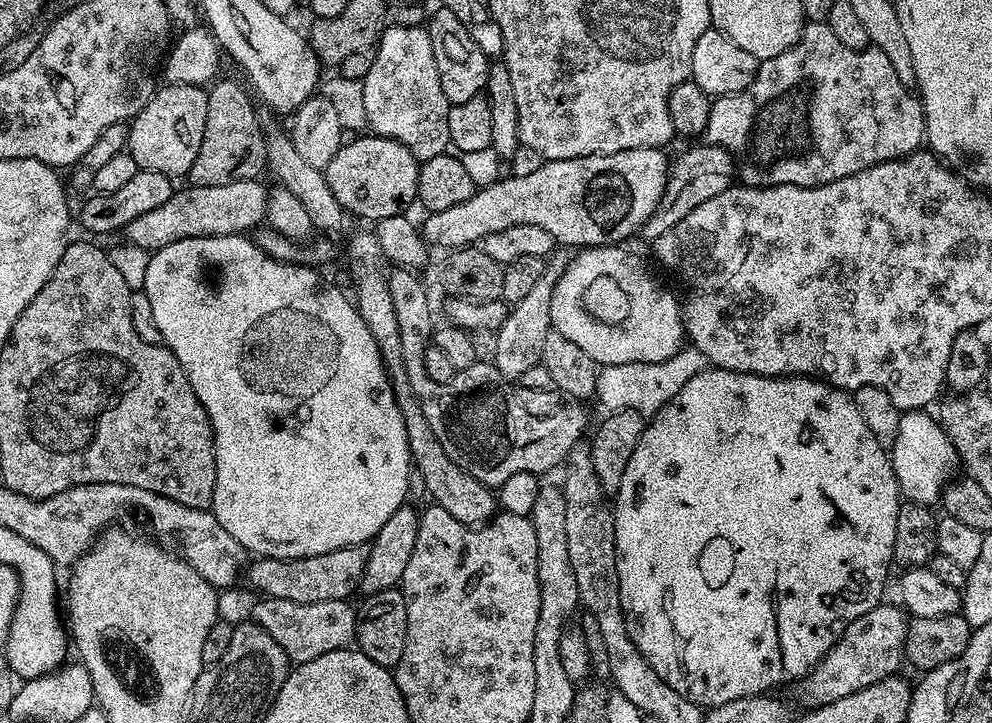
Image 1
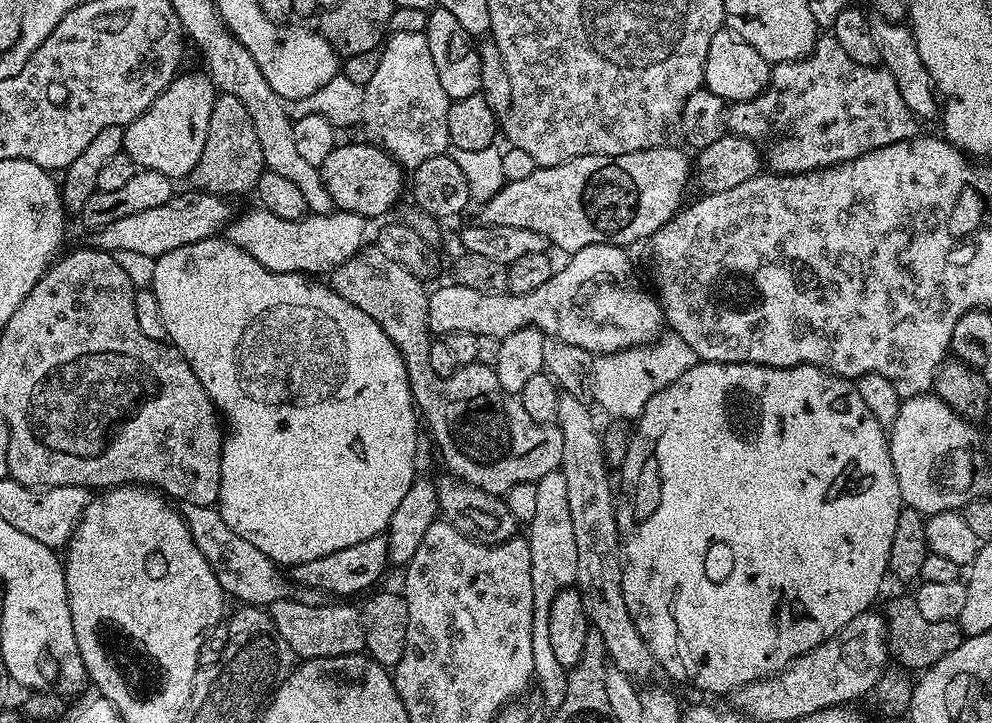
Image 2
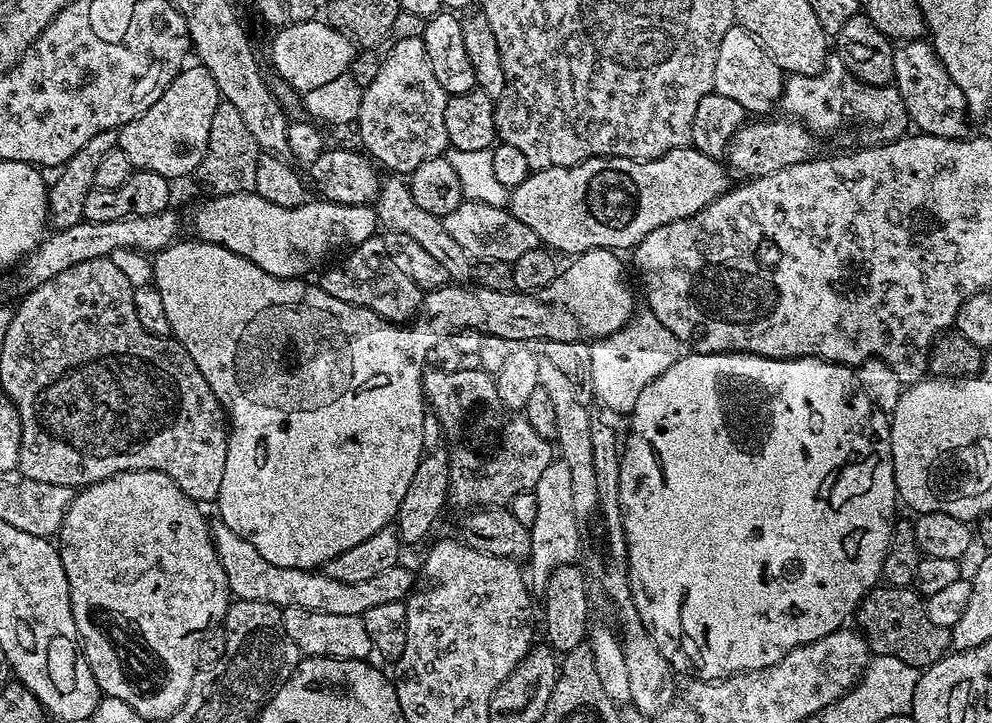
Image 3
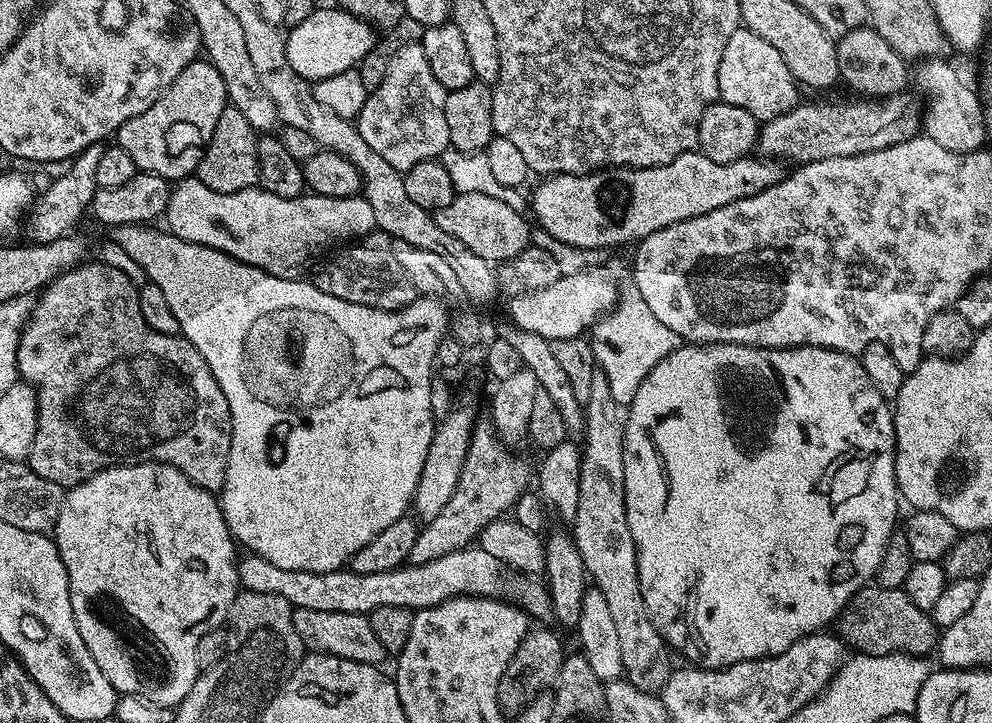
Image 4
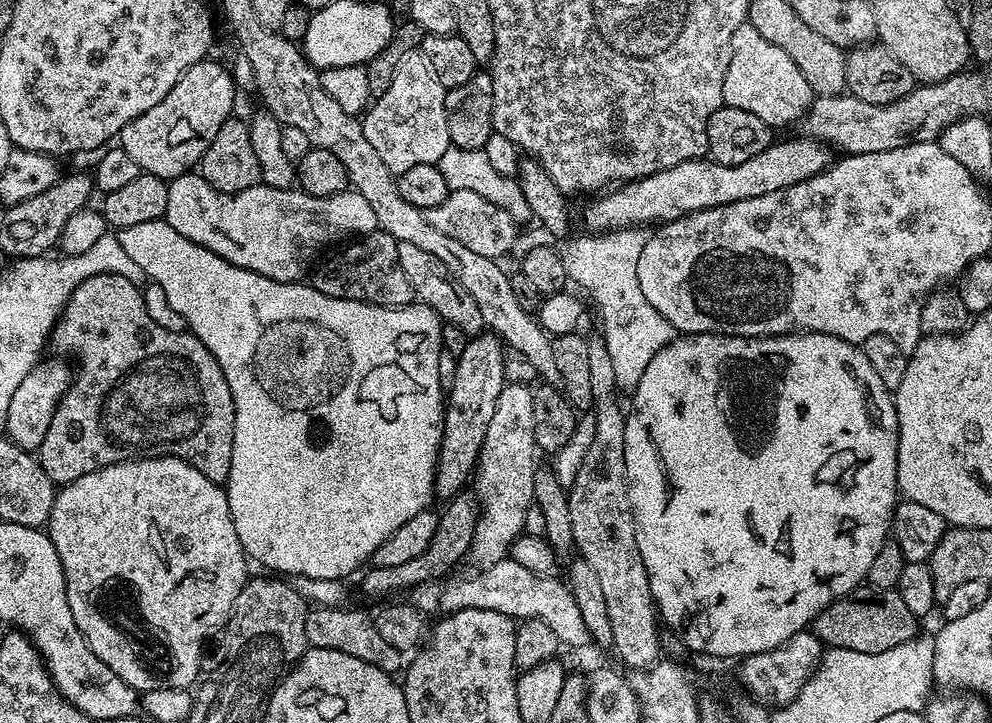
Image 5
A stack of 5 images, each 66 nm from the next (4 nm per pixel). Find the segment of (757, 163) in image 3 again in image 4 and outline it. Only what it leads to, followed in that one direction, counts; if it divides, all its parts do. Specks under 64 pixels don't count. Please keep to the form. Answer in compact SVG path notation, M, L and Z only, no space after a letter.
M905 90L896 96L878 99L852 99L856 100L848 100L845 104L800 102L786 114L763 121L760 125L759 151L781 162L794 160L794 164L799 166L809 164L811 160L835 156L850 158L870 154L874 150L886 150L890 146L898 146L898 142L921 135L926 104L915 91Z

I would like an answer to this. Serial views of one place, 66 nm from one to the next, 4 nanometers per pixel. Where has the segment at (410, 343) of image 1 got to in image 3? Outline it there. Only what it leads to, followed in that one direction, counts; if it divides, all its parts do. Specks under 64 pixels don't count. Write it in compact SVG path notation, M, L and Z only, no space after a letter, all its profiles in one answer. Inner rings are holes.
M379 235L362 242L345 256L348 257L338 261L333 268L319 273L318 286L326 294L354 306L369 308L393 324L411 321L420 311L425 293L395 264L394 258L390 258L390 250L386 250L386 242ZM465 366L456 372L439 372L429 367L424 374L424 399L436 411L444 432L448 435L448 473L450 486L448 494L451 503L463 510L477 508L502 508L508 506L516 495L531 492L554 459L553 441L542 438L534 431L534 426L523 415L513 414L501 404L493 373L479 366Z

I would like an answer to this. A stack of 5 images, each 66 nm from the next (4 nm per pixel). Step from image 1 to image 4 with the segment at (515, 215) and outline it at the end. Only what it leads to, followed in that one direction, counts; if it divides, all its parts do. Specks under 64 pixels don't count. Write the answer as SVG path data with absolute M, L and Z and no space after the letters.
M693 150L674 158L674 162L666 162L662 166L649 168L602 168L594 172L586 172L578 176L550 176L541 179L540 185L530 196L530 208L536 215L541 229L549 232L555 240L561 240L569 249L576 248L616 248L619 244L631 245L633 242L645 240L654 230L662 230L674 222L682 222L686 218L698 218L702 214L710 214L710 210L718 210L718 206L730 206L730 202L738 202L742 198L750 198L768 190L778 182L782 182L786 168L781 161L763 154L743 156L729 164L710 162L698 150Z

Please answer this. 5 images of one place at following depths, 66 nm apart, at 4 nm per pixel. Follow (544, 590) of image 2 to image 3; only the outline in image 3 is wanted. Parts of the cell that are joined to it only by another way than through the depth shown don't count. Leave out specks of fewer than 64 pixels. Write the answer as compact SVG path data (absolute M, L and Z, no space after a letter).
M554 458L535 483L533 494L536 496L538 509L534 524L529 527L532 542L528 574L531 587L540 592L554 570L571 564L578 558L581 523L574 512L573 481L568 464L561 458Z

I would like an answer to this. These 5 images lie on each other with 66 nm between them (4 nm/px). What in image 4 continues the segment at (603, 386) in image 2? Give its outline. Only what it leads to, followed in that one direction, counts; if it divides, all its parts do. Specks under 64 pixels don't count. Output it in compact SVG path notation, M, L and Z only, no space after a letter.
M629 290L619 293L616 307L607 316L598 320L590 329L590 343L599 375L608 383L607 395L613 396L617 404L631 404L642 378L662 362L675 348L681 347L682 341L670 326L658 322L650 306L642 302L639 292Z

